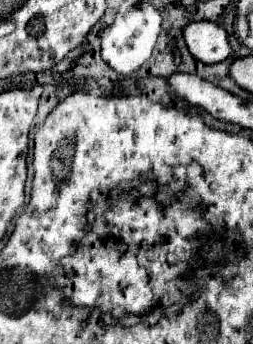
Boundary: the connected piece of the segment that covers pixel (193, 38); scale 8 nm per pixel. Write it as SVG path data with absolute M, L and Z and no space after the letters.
M196 21L184 27L184 39L190 53L202 63L220 63L232 55L228 33L212 21Z

